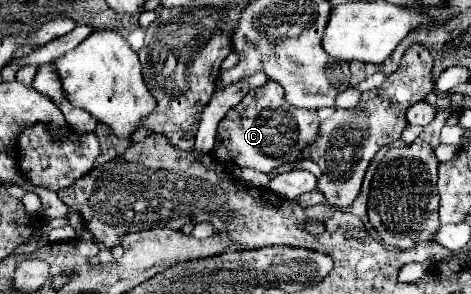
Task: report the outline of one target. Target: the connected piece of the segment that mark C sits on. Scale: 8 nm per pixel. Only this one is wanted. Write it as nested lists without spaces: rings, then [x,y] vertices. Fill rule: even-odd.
[[[268,80],[262,88],[248,92],[246,98],[238,106],[234,106],[218,124],[218,136],[212,156],[220,162],[236,164],[240,168],[254,168],[268,174],[282,164],[296,162],[302,148],[316,140],[318,126],[320,118],[316,112],[292,108],[292,104],[284,100],[284,90],[280,88],[280,84]]]

